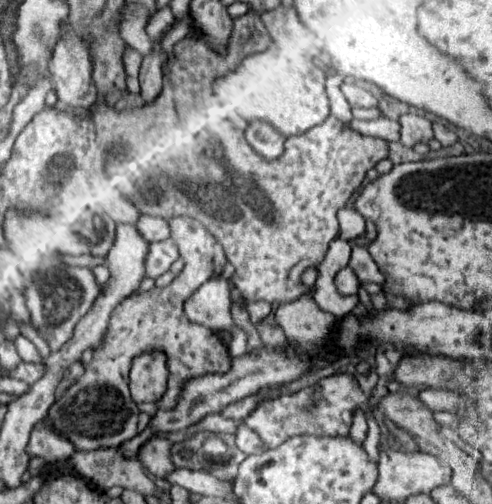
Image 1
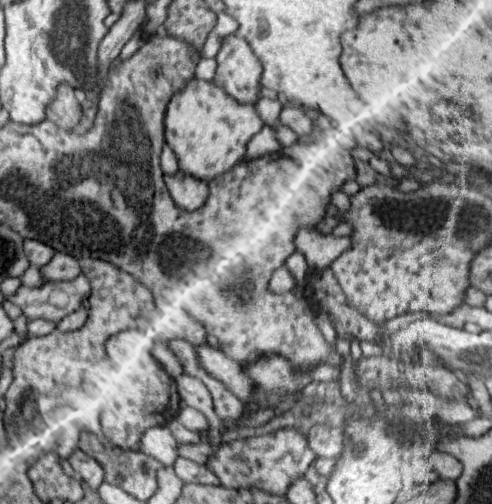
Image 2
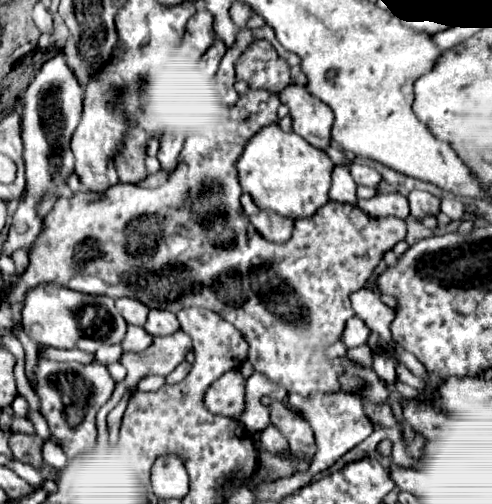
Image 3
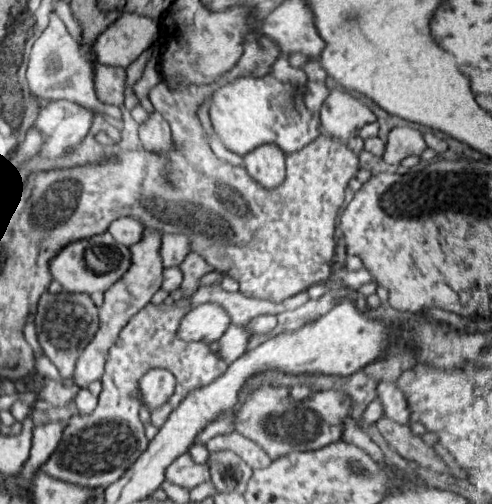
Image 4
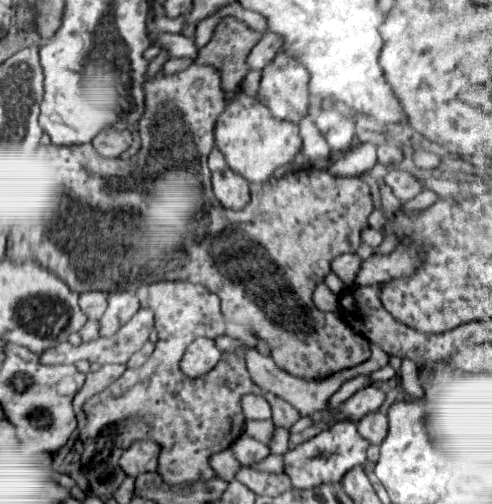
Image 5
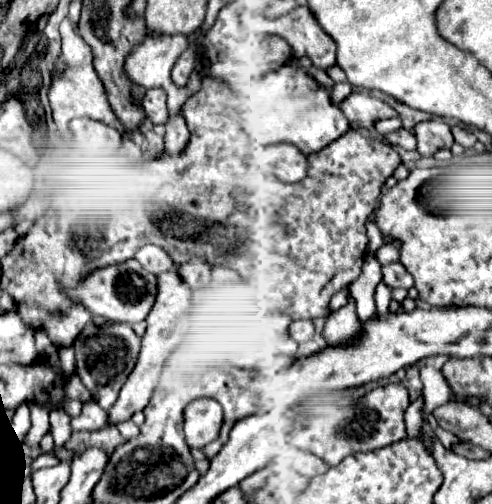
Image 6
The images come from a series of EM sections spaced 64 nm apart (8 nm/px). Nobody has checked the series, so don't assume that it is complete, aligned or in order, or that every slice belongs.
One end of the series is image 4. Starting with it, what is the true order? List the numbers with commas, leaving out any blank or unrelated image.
4, 6, 1, 3, 2, 5

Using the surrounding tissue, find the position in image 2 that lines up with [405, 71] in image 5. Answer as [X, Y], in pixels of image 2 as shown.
[365, 82]

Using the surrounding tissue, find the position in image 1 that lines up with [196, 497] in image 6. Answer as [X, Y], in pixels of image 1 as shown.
[135, 444]

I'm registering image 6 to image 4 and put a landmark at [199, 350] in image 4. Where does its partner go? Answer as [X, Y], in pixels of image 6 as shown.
[250, 375]

